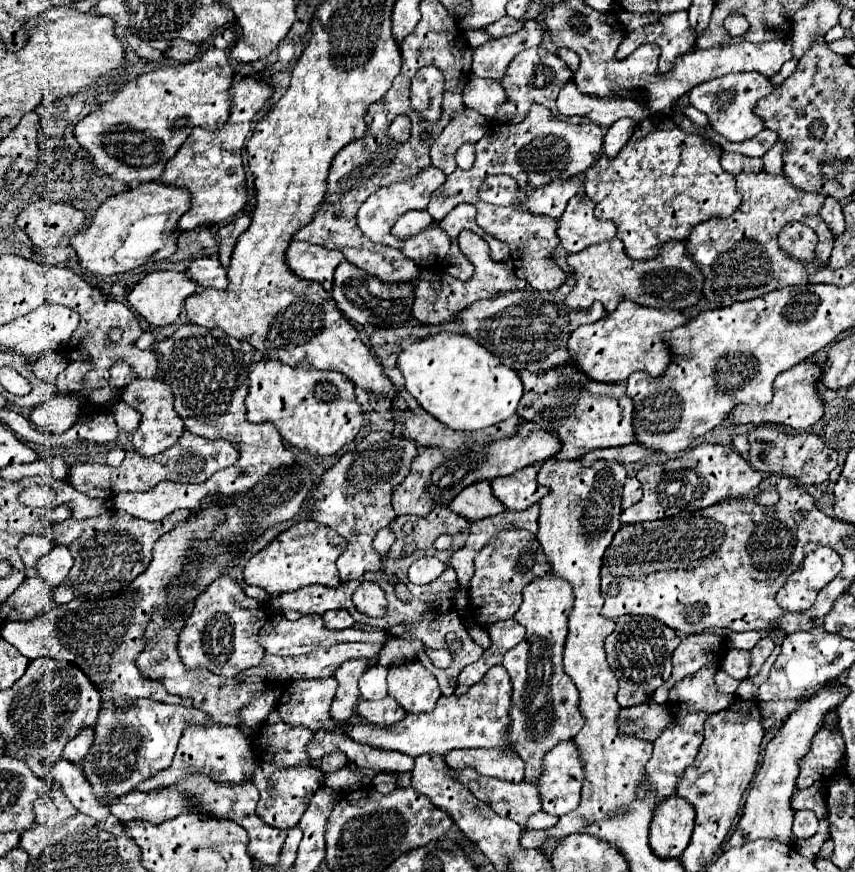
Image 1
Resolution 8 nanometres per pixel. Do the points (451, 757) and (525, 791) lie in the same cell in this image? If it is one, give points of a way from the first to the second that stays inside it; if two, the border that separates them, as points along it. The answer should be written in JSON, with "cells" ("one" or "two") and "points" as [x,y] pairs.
{"cells":"two","points":[[453,772],[464,771],[467,767],[470,767],[482,776],[497,778],[509,783],[525,781]]}

